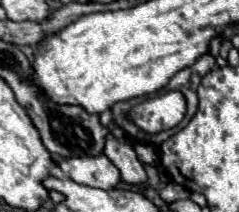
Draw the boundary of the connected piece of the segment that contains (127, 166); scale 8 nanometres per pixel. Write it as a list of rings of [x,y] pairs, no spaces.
[[[112,132],[106,138],[104,154],[110,158],[110,162],[120,170],[122,180],[128,184],[140,184],[146,182],[144,164],[136,158],[136,152],[130,144],[120,142]]]

